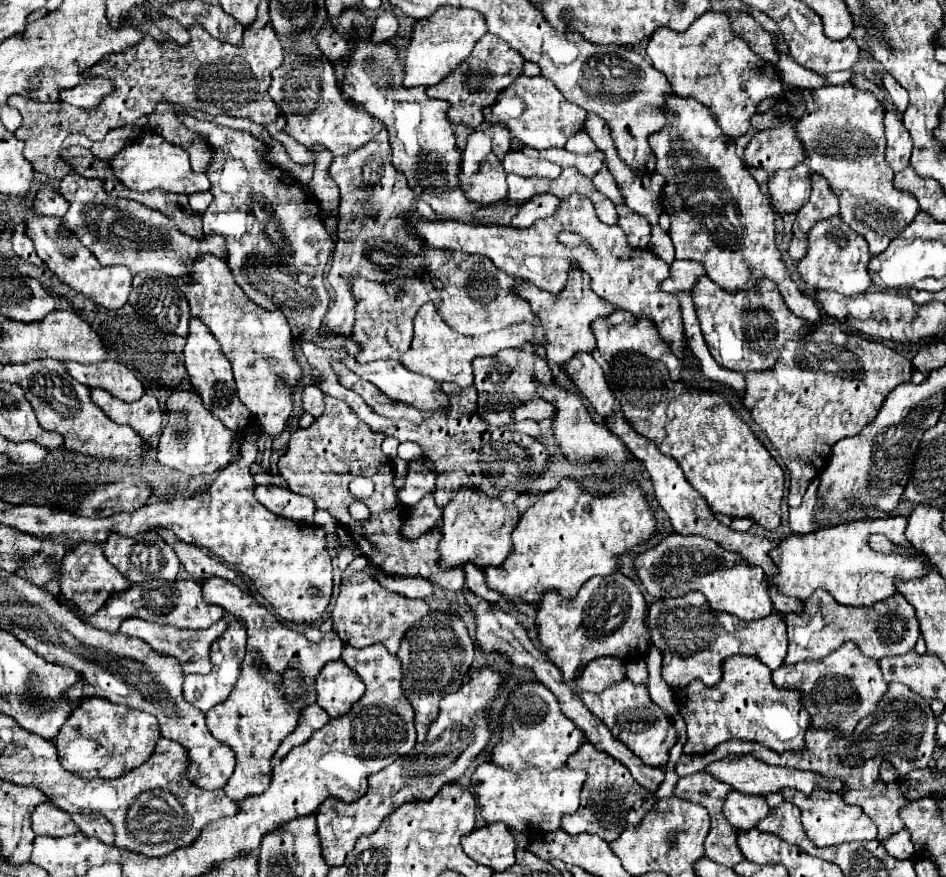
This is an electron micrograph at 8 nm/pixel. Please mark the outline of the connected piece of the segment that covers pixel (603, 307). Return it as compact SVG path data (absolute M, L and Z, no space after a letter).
M578 265L570 267L568 283L560 295L550 295L548 291L542 291L536 285L530 285L530 281L516 281L514 291L518 297L528 301L532 313L536 313L536 319L544 327L546 341L542 343L542 347L546 351L546 361L550 365L560 365L560 363L568 361L572 357L572 353L592 351L596 347L596 339L592 333L592 321L596 321L600 317L608 317L616 311L614 305L610 305L608 301L604 301L596 293L592 293L590 277Z

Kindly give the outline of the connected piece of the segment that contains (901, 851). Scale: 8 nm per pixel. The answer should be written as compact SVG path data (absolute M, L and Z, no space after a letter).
M902 829L898 833L894 833L892 837L888 837L886 841L882 841L884 849L892 855L892 857L898 857L898 859L914 859L914 847L912 847L912 841L910 841L910 833L908 829Z

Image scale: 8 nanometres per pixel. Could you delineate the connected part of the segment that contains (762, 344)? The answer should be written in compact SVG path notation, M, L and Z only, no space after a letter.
M700 277L692 287L692 299L712 357L718 365L736 373L772 369L786 341L802 339L810 333L810 323L794 317L784 303L778 285L766 277L758 277L752 287L736 291L724 291L708 277Z

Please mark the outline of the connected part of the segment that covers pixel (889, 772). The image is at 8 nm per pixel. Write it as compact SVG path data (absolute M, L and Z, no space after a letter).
M884 761L884 763L882 763L882 767L880 767L880 779L882 779L884 783L894 783L894 781L898 781L898 771L892 767L890 761Z

